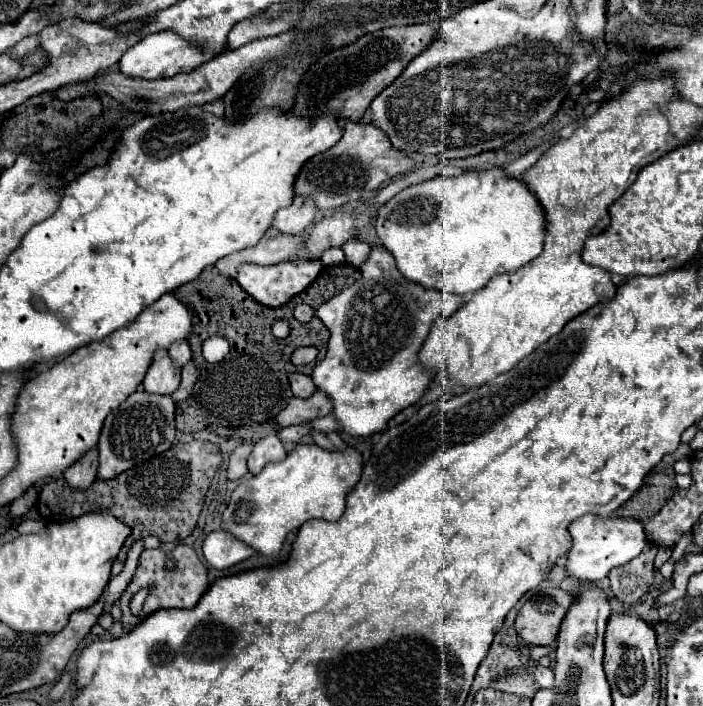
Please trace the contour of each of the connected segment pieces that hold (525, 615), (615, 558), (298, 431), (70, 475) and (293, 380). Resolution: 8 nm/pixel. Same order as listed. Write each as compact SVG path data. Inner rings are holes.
M544 589L540 599L530 599L522 605L514 623L516 633L530 645L552 645L572 601L572 593L564 589Z
M584 515L584 517L576 519L570 525L570 535L572 535L572 549L568 551L568 565L566 565L566 569L580 583L594 583L594 581L606 579L612 567L618 567L618 565L624 565L624 563L632 561L634 557L640 555L640 551L646 545L644 525L638 519L620 519L620 517L604 517L604 519L600 519L598 515Z
M310 421L304 425L292 425L292 427L284 427L278 437L282 441L292 441L292 443L300 443L302 437L306 437L310 433Z
M92 447L92 451L84 453L72 469L64 471L64 479L74 489L88 489L92 485L92 479L96 479L98 471L98 449Z
M292 373L290 375L290 387L296 397L308 397L312 391L316 391L316 385L312 383L312 377L302 375L302 373Z

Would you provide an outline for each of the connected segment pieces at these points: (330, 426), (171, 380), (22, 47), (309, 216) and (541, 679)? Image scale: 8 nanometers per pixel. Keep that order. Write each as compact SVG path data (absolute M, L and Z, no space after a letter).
M332 413L326 417L318 417L312 421L312 429L316 431L336 431L336 419L332 419Z
M156 351L152 367L148 367L148 373L144 377L144 387L150 393L170 395L180 385L180 367L172 363L170 355L166 351Z
M32 35L32 37L26 37L24 41L20 41L20 43L12 49L12 53L16 53L16 55L28 55L28 53L32 53L38 45L40 45L40 37L38 37L38 35Z
M296 197L290 207L284 207L276 213L274 219L274 229L282 233L302 233L306 227L312 225L318 209L312 199L300 199Z
M538 665L536 671L534 671L534 679L536 683L542 687L542 689L550 689L554 685L554 673L550 667L542 667Z

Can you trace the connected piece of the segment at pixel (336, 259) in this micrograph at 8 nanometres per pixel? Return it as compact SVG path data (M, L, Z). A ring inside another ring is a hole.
M330 247L330 249L326 249L324 253L322 253L322 263L324 265L332 265L332 263L342 263L344 261L344 253L342 253L342 249L340 247Z

